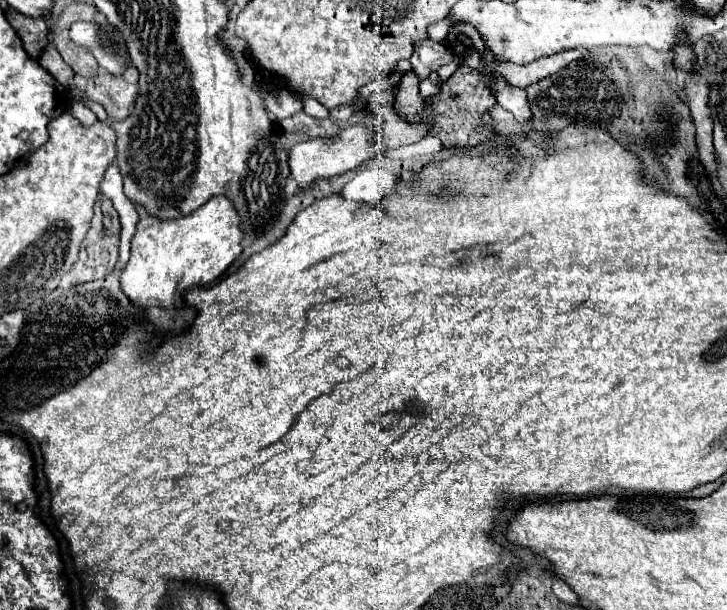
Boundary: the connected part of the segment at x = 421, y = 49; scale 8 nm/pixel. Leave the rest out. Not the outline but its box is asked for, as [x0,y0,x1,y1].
[410,41,454,81]

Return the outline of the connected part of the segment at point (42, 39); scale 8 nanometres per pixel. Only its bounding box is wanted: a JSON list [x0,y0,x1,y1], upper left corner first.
[6,11,50,59]

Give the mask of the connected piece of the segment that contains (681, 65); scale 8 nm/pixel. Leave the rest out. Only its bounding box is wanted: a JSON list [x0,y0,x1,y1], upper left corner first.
[674,45,694,71]

